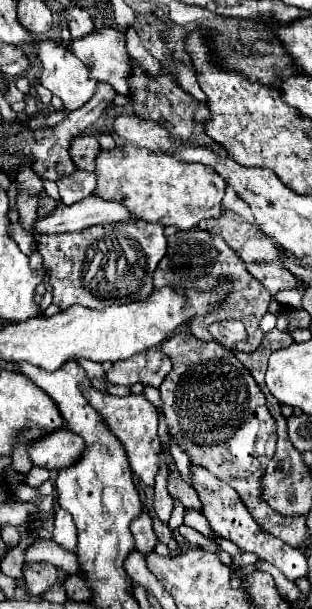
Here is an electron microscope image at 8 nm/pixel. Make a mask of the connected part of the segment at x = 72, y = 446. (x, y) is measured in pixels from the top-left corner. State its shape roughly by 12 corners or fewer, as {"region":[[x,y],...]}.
{"region":[[64,427],[28,443],[30,461],[48,471],[82,455],[82,437]]}

